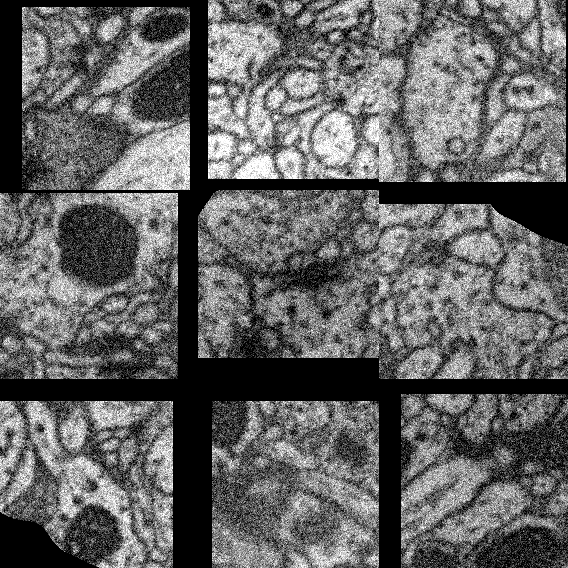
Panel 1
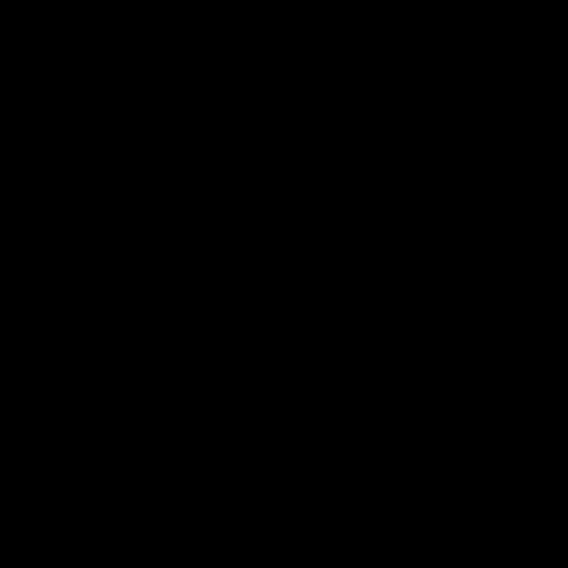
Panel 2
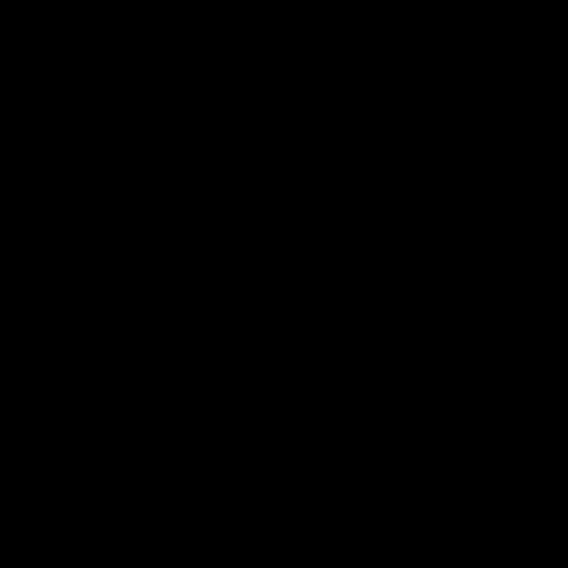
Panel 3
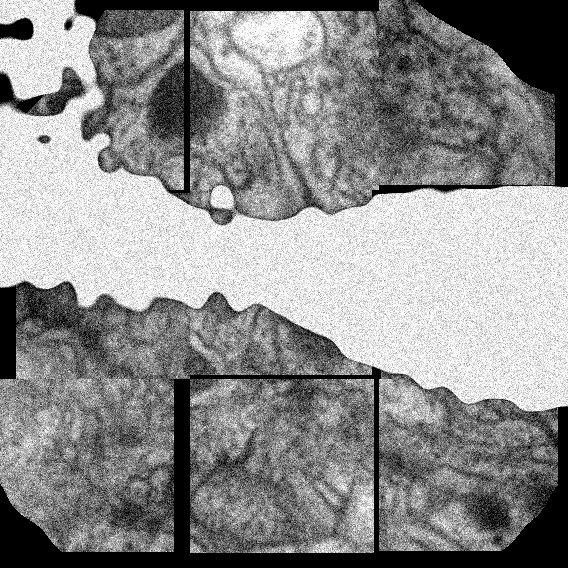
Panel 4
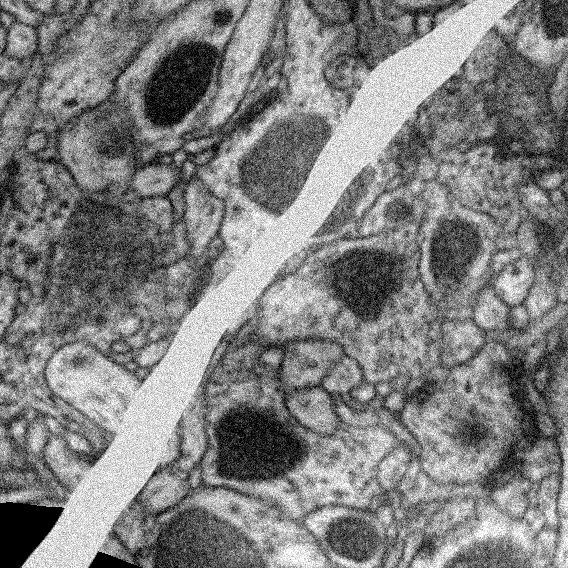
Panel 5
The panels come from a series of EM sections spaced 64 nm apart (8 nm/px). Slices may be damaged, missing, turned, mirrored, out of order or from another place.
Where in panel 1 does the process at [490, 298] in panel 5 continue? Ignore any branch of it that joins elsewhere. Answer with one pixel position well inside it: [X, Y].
[96, 235]

